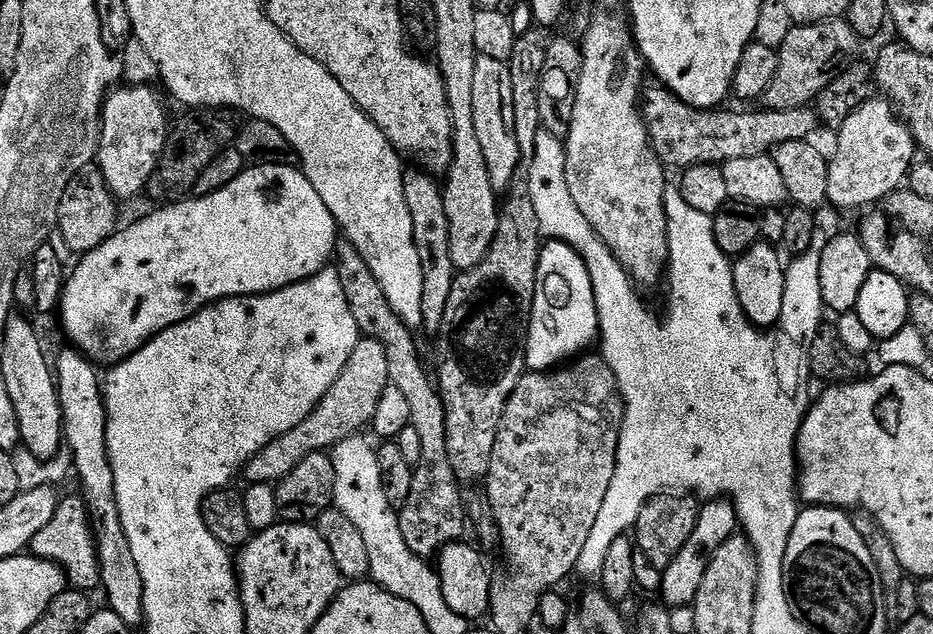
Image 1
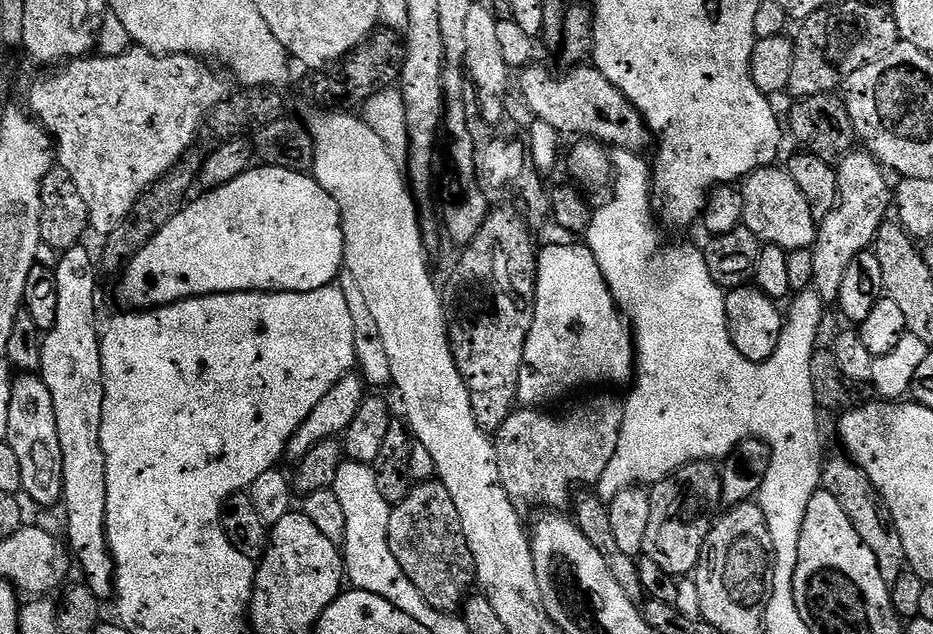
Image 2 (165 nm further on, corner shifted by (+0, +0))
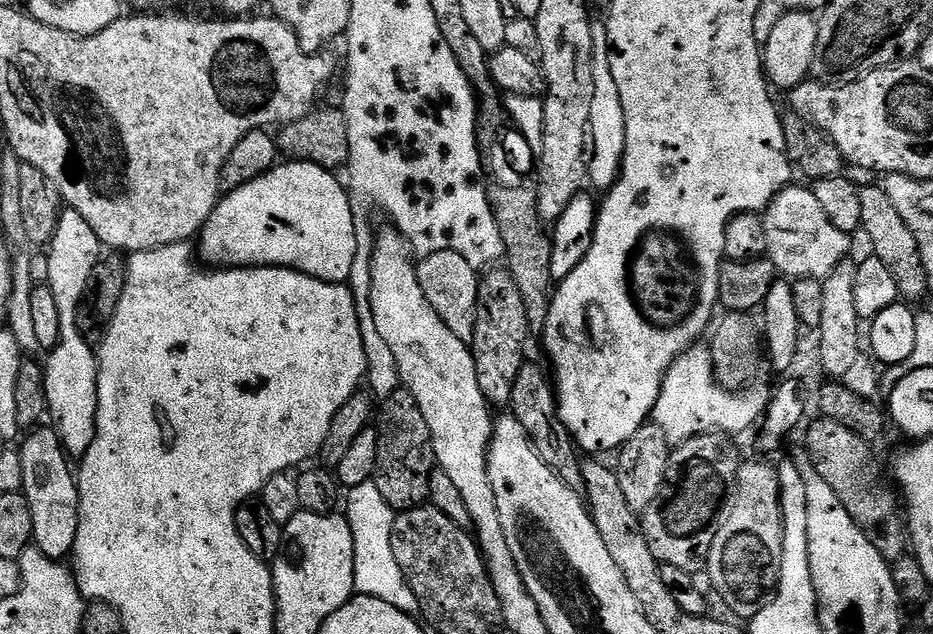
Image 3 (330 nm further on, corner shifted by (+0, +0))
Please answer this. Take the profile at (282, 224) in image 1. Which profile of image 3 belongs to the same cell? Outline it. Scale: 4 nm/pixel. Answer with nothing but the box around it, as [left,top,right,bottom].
[199,162,358,284]

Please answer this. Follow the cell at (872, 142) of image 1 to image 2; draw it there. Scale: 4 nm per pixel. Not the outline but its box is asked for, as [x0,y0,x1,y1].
[814,150,894,302]

